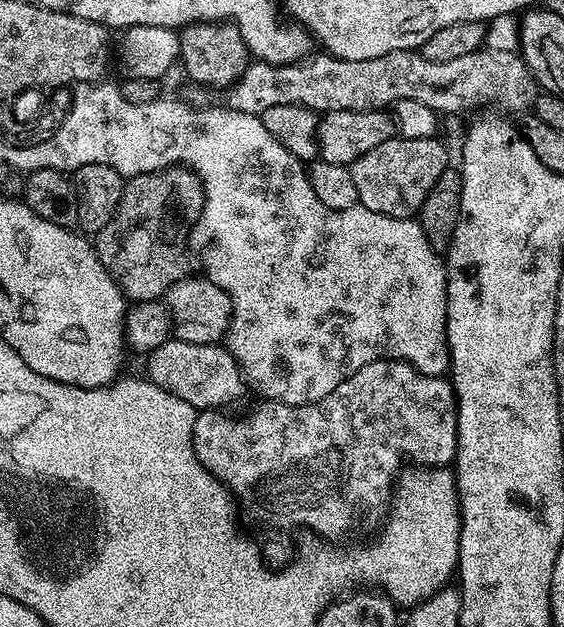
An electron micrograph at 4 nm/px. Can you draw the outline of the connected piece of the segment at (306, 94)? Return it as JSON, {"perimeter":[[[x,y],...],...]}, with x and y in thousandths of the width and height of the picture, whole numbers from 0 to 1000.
{"perimeter":[[[853,75],[839,85],[817,88],[812,94],[798,94],[794,99],[770,99],[755,94],[745,81],[734,78],[691,81],[684,88],[670,88],[667,94],[640,97],[583,91],[573,81],[511,102],[480,104],[470,97],[449,96],[434,107],[433,118],[411,136],[402,137],[401,148],[404,148],[402,172],[456,183],[468,180],[472,171],[495,167],[534,167],[544,174],[559,174],[562,182],[573,183],[585,177],[684,171],[713,158],[741,158],[741,164],[755,164],[755,171],[773,175],[780,183],[816,180],[835,167],[855,166],[856,161],[874,161],[876,166],[888,167],[888,171],[879,169],[888,175],[902,174],[902,177],[894,175],[902,182],[922,179],[927,182],[949,169],[954,137],[950,123],[938,113],[936,104],[920,83],[899,85]]]}

